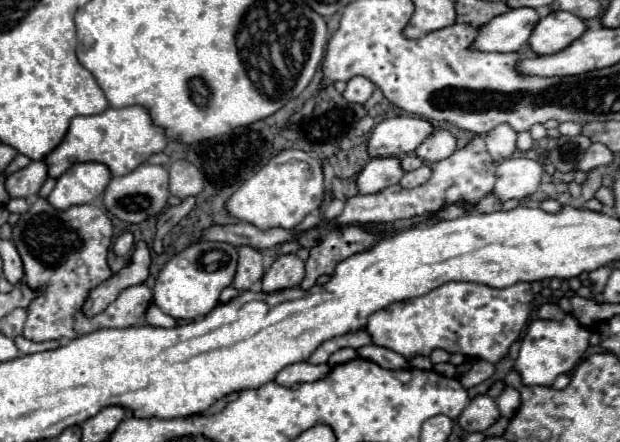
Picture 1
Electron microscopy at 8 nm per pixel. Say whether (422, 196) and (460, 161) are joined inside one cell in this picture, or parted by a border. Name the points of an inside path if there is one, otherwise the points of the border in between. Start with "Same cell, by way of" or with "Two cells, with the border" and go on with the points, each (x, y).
Same cell, by way of (447, 182)

